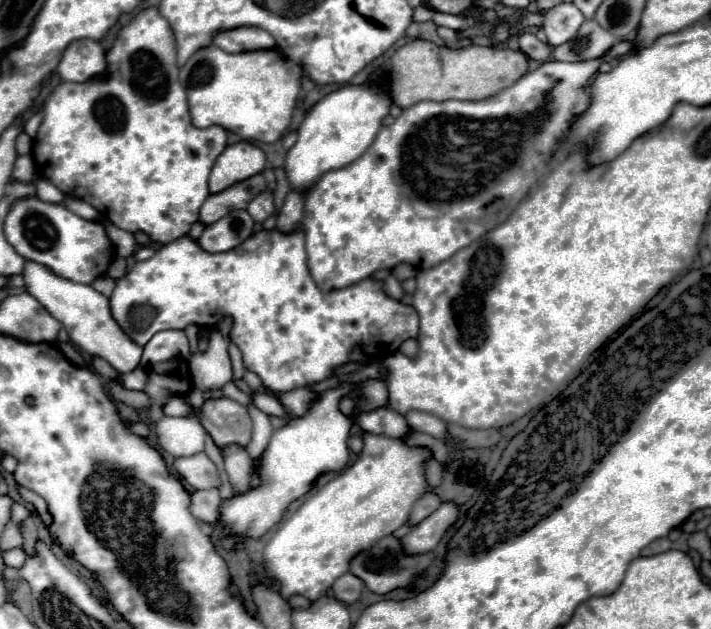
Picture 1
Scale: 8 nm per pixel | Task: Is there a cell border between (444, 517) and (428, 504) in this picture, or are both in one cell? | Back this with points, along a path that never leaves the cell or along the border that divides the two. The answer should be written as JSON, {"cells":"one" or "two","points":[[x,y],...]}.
{"cells":"two","points":[[414,525],[420,524],[425,518],[432,516],[433,512],[436,512],[437,508],[440,508],[444,501]]}

